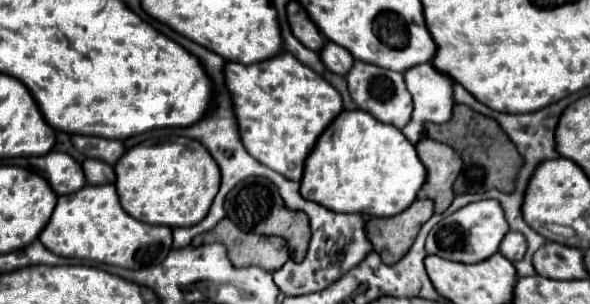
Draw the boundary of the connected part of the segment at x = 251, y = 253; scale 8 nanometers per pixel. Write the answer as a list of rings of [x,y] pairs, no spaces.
[[[228,217],[214,227],[216,241],[226,245],[228,257],[236,267],[258,265],[270,273],[278,271],[288,259],[286,241],[282,237],[264,237],[240,231]]]

